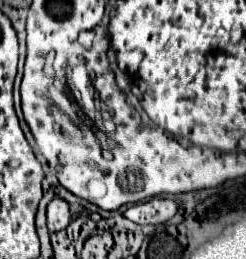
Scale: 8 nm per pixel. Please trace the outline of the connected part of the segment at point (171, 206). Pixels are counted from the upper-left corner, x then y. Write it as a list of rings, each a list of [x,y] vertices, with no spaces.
[[[150,198],[148,202],[140,202],[136,206],[130,206],[124,212],[124,216],[140,226],[164,224],[176,214],[176,210],[178,210],[178,206],[170,198]]]

